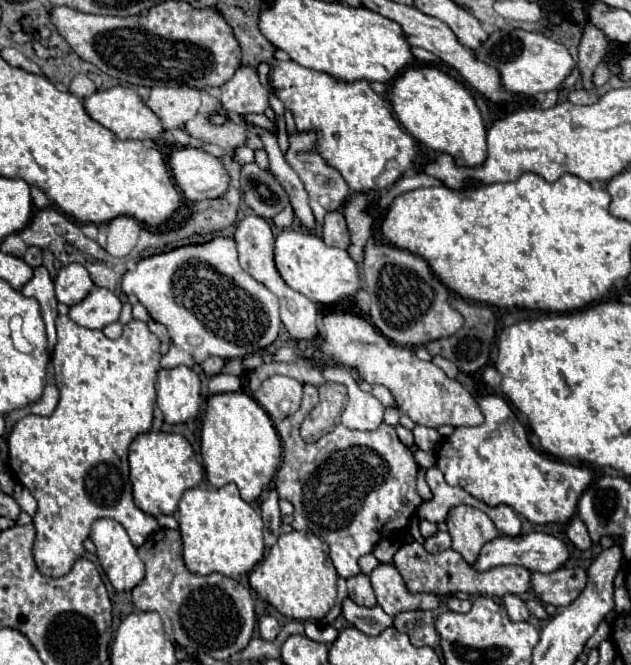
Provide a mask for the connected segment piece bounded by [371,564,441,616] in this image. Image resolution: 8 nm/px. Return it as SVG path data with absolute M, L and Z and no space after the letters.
M381 564L379 568L373 570L371 584L377 596L377 604L389 616L397 616L401 612L411 610L437 610L441 606L441 598L431 592L419 592L419 594L409 592L397 568L389 564Z

